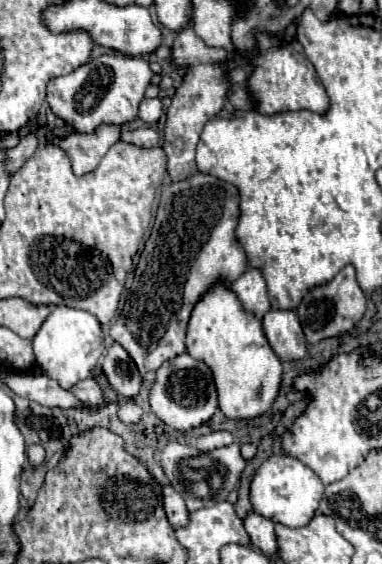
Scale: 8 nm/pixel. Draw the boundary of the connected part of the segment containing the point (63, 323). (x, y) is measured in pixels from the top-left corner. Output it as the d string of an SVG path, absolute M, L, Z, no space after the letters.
M65 305L53 307L51 315L45 319L41 329L33 337L33 351L37 365L43 369L45 375L57 379L57 383L61 383L61 387L67 391L81 379L91 377L91 371L97 365L97 359L101 357L103 349L105 349L103 331L97 317L87 311L71 309Z

